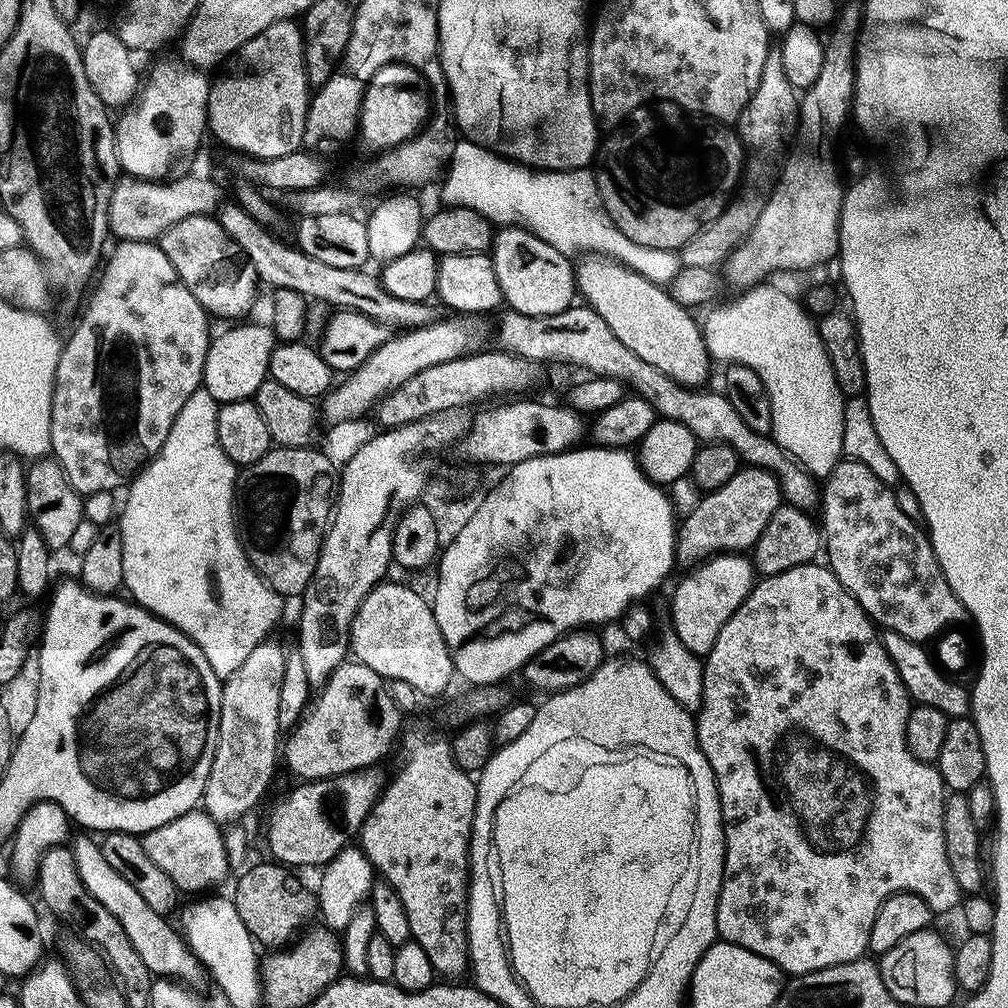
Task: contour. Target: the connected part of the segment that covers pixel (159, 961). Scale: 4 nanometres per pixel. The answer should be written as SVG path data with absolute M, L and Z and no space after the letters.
M80 834L76 841L71 841L70 847L73 852L74 862L77 864L77 874L80 875L82 886L86 888L90 895L102 904L110 914L118 920L118 923L126 932L130 944L134 946L142 962L153 977L167 978L169 980L178 980L188 986L200 986L203 980L206 980L206 971L200 960L192 953L191 949L181 933L171 928L165 917L159 916L150 906L146 906L142 894L122 878L110 867L110 862L102 858L102 850L99 843L91 835Z

